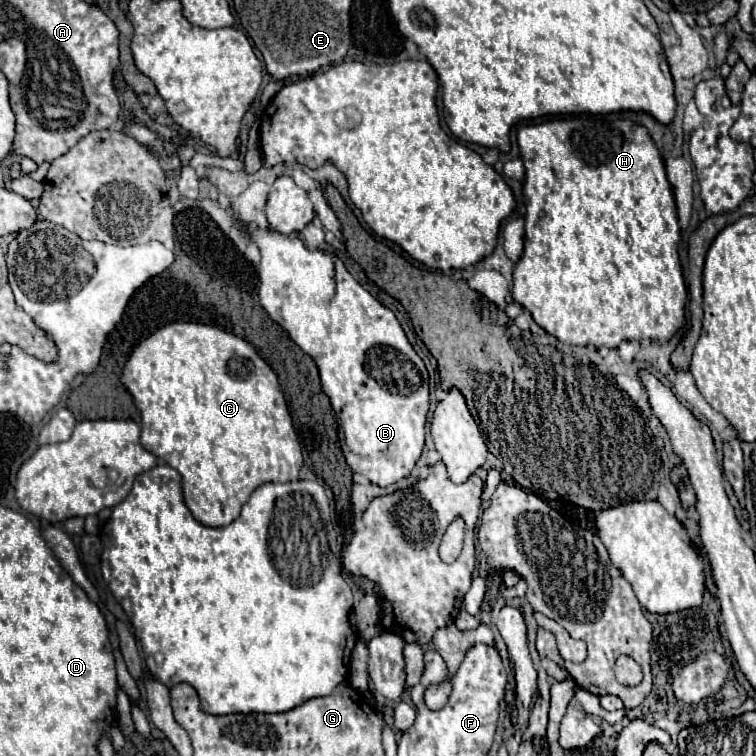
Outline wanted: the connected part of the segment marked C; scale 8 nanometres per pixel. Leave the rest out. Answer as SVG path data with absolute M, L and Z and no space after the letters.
M197 322L167 324L131 352L121 382L141 410L143 448L183 476L185 504L203 526L231 524L255 488L267 482L291 482L299 476L303 454L279 380L243 338Z

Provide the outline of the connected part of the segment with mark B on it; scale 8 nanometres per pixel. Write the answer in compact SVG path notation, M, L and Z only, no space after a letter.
M255 230L251 236L261 250L261 262L257 266L261 306L271 320L275 320L291 340L315 360L323 392L337 412L341 450L349 468L367 476L381 488L409 476L425 446L429 374L423 360L409 344L399 320L347 272L337 256L323 250L309 250L299 238L289 238L279 232Z

